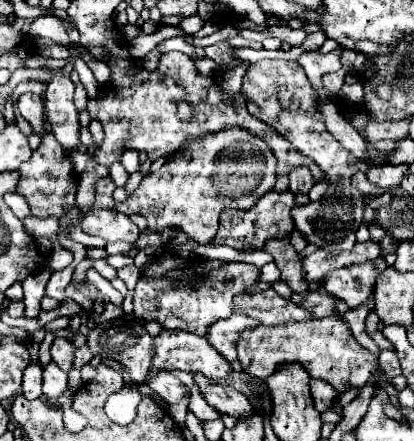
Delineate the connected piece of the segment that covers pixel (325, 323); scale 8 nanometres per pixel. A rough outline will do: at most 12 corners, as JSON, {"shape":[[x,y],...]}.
{"shape":[[337,316],[247,328],[241,368],[259,380],[301,362],[337,392],[379,374]]}

